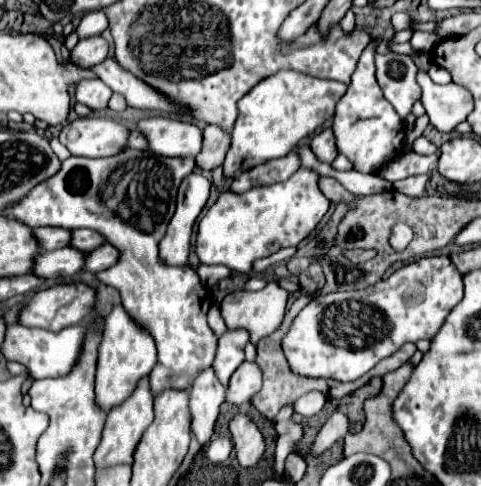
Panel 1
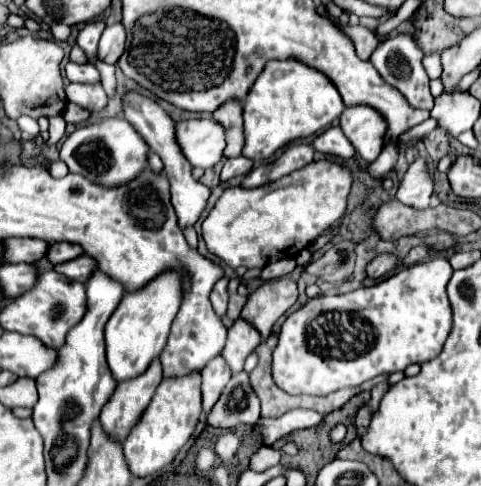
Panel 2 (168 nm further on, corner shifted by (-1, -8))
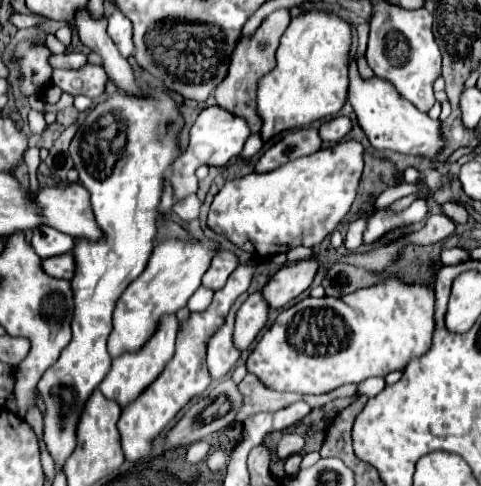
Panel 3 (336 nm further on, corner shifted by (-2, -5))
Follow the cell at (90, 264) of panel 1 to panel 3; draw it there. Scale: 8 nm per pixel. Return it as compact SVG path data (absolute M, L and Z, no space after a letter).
M70 253L56 255L56 257L46 257L46 259L42 259L42 269L50 277L68 279L70 275L74 275L74 259L72 259Z

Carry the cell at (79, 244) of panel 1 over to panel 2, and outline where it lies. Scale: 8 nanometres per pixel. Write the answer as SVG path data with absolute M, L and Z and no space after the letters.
M57 242L49 246L47 258L51 264L63 264L69 260L75 260L77 256L83 256L83 248L79 244L71 244L71 242Z

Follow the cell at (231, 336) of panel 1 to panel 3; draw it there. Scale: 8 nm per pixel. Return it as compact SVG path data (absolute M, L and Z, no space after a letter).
M256 291L242 303L242 307L236 313L234 345L240 351L244 351L260 333L260 329L266 325L266 319L268 319L268 303L264 301L262 291Z

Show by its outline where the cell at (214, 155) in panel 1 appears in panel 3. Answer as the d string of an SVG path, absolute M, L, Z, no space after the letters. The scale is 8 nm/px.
M276 9L274 13L270 13L262 25L256 29L256 33L252 37L240 39L230 55L230 67L226 77L222 79L222 83L218 85L218 89L214 91L214 97L218 101L218 105L222 105L224 109L230 109L230 113L238 113L238 117L246 117L246 123L250 125L252 133L258 133L262 127L262 119L258 115L258 107L256 107L256 89L258 89L258 81L270 73L276 65L276 49L280 45L280 37L286 31L290 23L290 11L288 9Z

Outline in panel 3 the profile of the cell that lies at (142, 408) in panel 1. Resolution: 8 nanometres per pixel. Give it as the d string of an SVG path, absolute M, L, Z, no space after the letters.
M166 315L162 317L162 321L158 321L156 331L152 333L152 337L138 349L132 353L124 353L116 359L112 359L110 371L106 375L106 379L98 385L98 389L108 397L118 401L120 407L126 407L130 401L134 401L134 397L138 397L146 385L150 385L164 369L164 365L172 359L174 355L174 339L176 339L176 331L178 331L178 319L176 315Z

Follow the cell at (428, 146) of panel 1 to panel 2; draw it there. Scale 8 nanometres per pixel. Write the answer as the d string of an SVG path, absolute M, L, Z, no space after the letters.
M417 158L405 172L403 180L399 182L395 198L401 198L403 204L413 208L427 208L431 192L433 192L433 178L429 174L427 160Z

